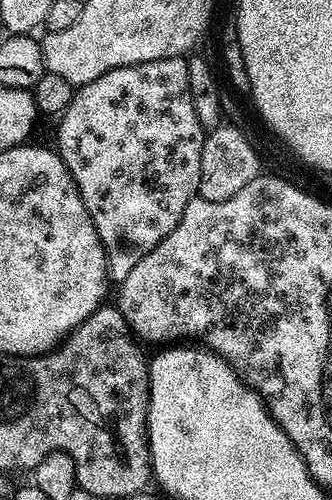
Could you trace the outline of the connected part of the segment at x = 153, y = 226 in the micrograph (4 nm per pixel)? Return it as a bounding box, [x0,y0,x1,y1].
[58,57,206,282]

